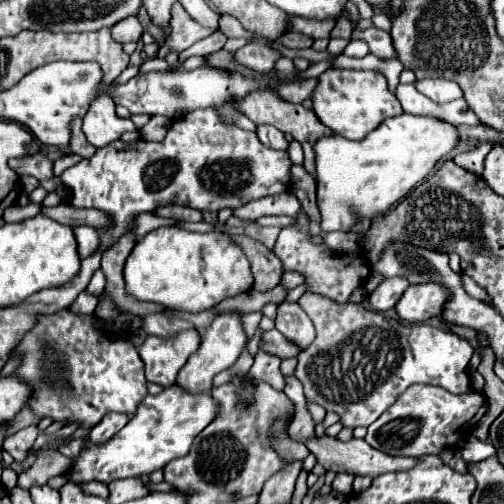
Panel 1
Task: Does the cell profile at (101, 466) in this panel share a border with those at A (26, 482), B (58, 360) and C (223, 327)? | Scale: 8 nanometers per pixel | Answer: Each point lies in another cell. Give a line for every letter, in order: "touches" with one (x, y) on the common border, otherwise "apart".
A: touches (71, 468)
B: touches (138, 405)
C: touches (189, 390)

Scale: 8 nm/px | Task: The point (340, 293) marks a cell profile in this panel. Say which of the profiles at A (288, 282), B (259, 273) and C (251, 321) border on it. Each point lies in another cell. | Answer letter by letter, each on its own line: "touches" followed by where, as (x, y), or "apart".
A: touches (296, 272)
B: touches (278, 260)
C: apart

